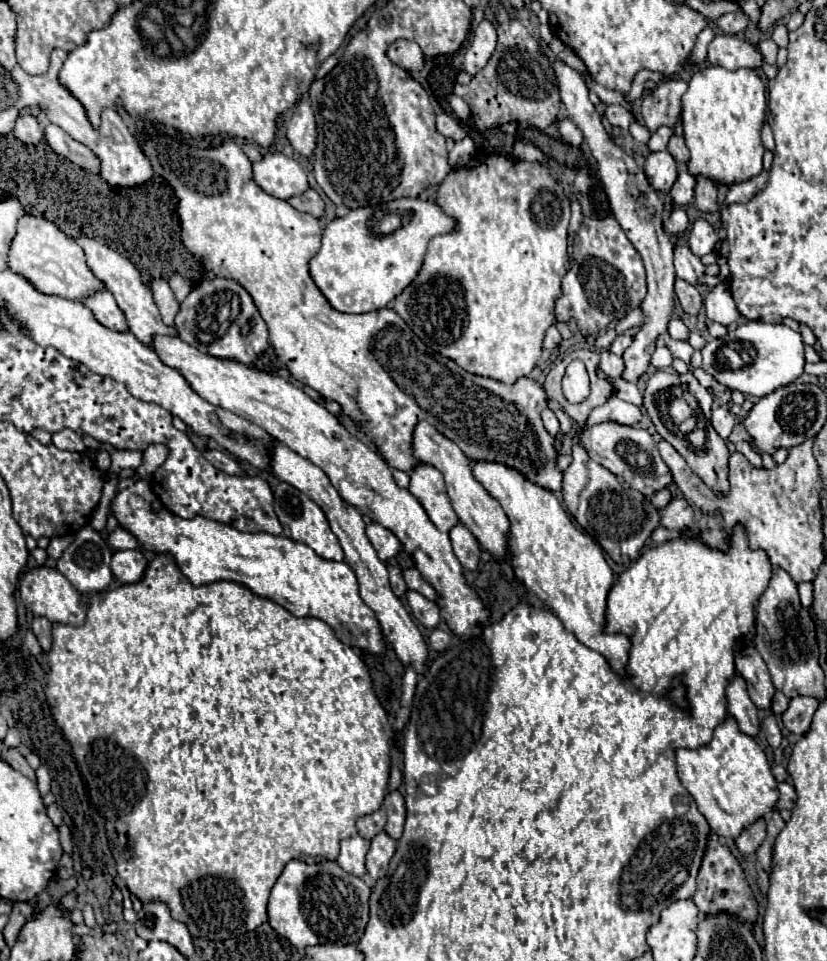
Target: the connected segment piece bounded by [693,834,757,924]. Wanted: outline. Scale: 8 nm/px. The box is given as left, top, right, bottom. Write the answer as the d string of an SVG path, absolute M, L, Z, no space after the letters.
M711 834L709 842L707 842L707 852L705 852L705 858L703 858L699 876L697 876L697 892L693 896L693 902L697 904L697 908L703 914L725 910L725 912L733 912L741 920L749 920L751 924L757 918L757 904L753 900L749 884L743 876L743 868L737 862L737 858L729 852L729 848L719 844L715 834Z

